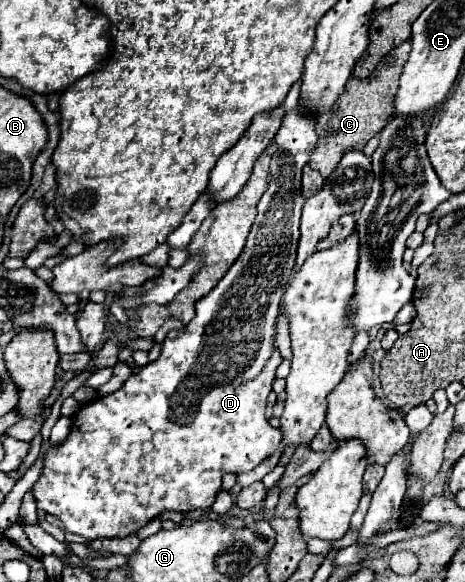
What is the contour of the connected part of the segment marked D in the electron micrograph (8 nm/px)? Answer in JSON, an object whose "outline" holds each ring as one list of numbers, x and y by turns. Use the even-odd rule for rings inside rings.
{"outline":[[294,108,292,112,288,112,282,120,282,126,274,138,276,142,276,152,272,156,270,162,270,182,268,182,268,190,264,192,264,196,258,202,258,216,252,224,252,230,248,234,246,246,242,250,242,254,238,256,238,260,232,264,232,268,226,272,226,276,214,286,214,290,210,294,206,294,202,300,196,302,196,316,192,322,188,322,184,326,184,330,170,330,166,334,166,340,162,342,162,354,158,356,158,360,146,364,144,368,140,368,140,372,130,374,130,378,124,382,124,386,108,396,98,396,88,404,82,404,80,410,72,416,72,430,66,436,66,440,62,444,52,444,44,454,44,466,42,466,42,474,36,480,36,484,32,486,32,494,36,498,36,506,38,510,56,516,64,528,72,534,84,536,84,538,124,538,132,532,138,532,144,524,148,524,150,520,154,520,156,516,160,516,166,510,176,510,176,512,190,512,196,508,208,508,212,506,220,484,222,484,222,476,228,472,240,474,246,470,256,468,260,462,264,462,280,444,282,436,278,428,272,428,264,416,266,412,266,398,272,392,272,382,274,382,274,372,278,368,278,364,282,362,282,356,278,354,278,350,274,348,274,320,278,316,278,308,280,308,280,298,286,290,286,286,290,284,290,278,294,274,294,258,296,258,296,246,298,246,298,226,300,226,300,210,304,204,304,196,302,196,302,168,308,164,308,158,316,146,316,132,314,132,314,120,302,116,302,112,298,112,298,108],[264,352,272,352,272,356,266,360]]}

